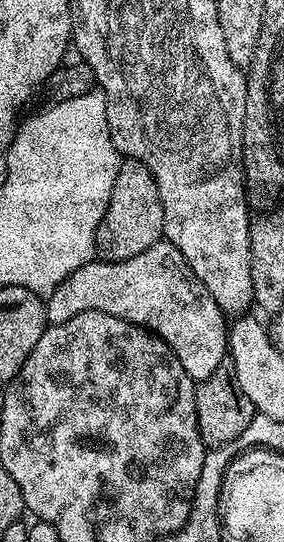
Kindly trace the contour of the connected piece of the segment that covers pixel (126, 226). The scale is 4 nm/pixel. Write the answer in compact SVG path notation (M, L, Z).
M121 159L118 178L114 178L114 190L108 203L104 220L96 232L96 251L105 260L125 260L134 258L134 254L142 254L154 246L154 242L161 240L164 234L164 215L162 202L158 194L158 182L154 182L154 174L146 170L146 166L137 160Z

